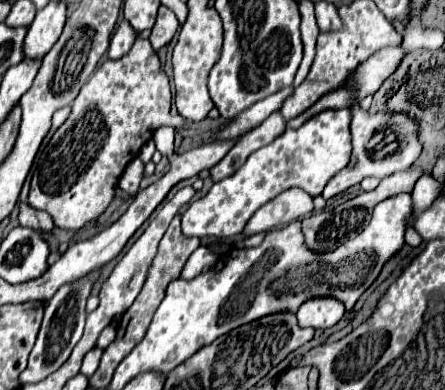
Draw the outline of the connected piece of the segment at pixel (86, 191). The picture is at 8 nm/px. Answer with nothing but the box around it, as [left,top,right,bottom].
[27,37,173,231]

